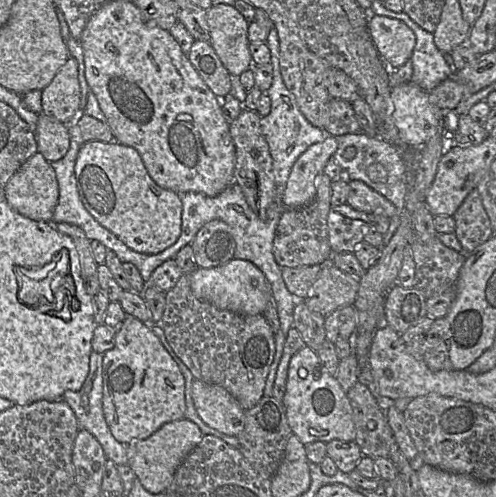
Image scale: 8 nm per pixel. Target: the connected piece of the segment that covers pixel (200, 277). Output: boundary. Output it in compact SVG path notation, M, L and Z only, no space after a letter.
M232 258L227 263L218 267L197 267L192 273L190 273L190 286L197 299L208 302L218 309L227 310L241 315L262 315L268 302L273 299L271 285L266 279L264 273L252 262L236 258Z

